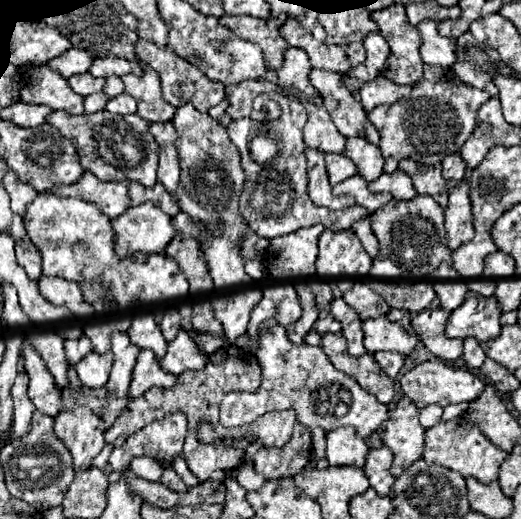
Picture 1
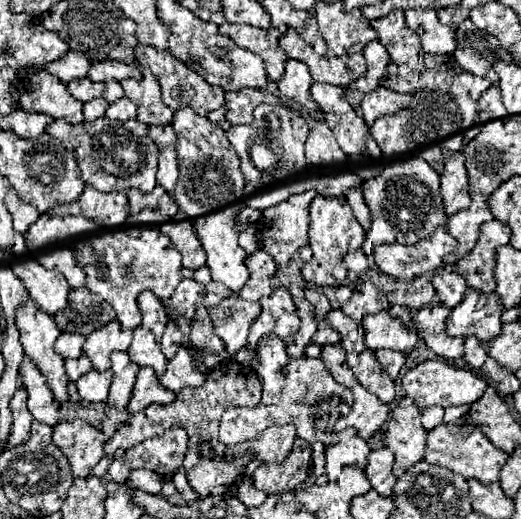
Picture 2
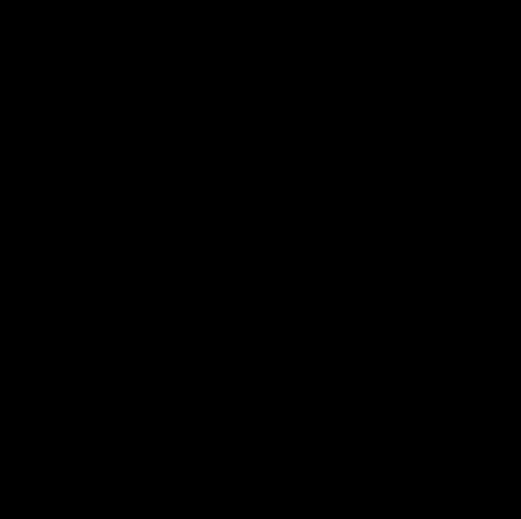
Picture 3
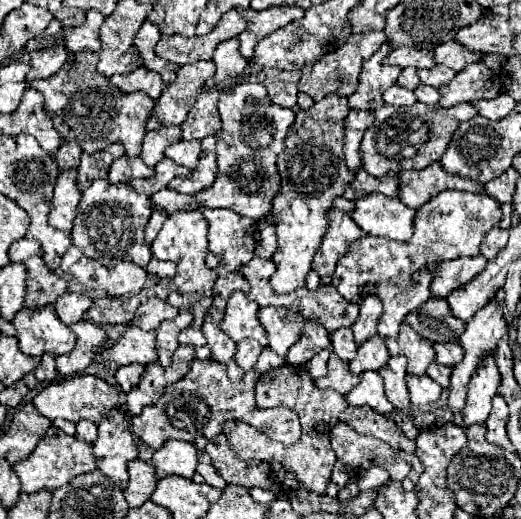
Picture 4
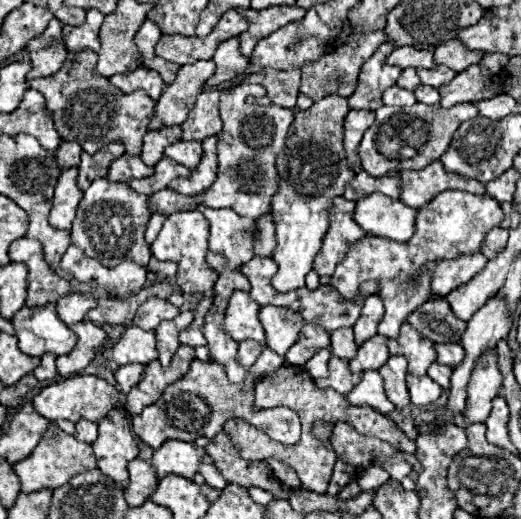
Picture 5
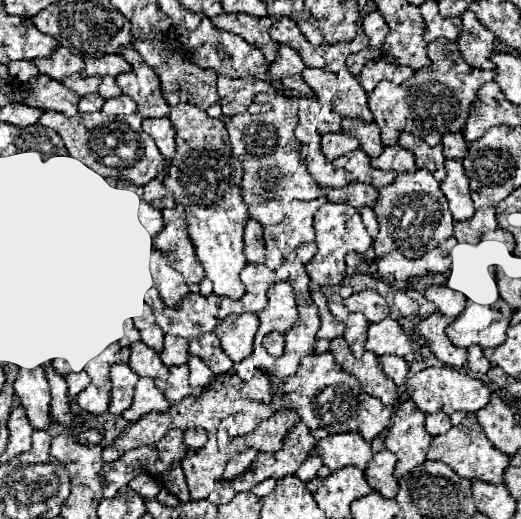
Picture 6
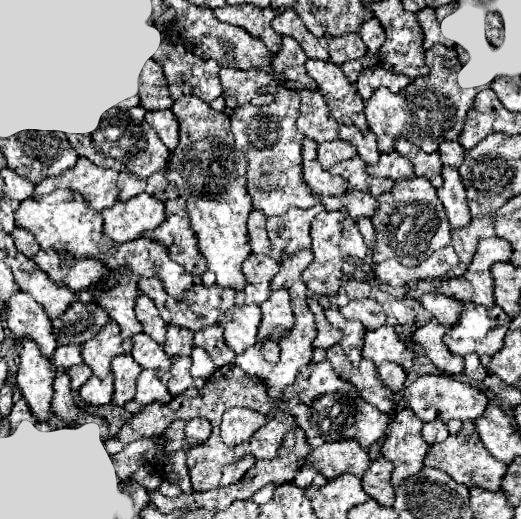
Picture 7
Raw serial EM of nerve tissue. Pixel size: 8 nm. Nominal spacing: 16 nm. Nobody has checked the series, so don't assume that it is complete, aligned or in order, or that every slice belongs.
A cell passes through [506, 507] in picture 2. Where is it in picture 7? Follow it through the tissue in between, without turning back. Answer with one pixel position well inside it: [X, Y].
[493, 508]

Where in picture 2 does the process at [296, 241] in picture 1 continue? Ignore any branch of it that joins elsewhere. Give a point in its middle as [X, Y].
[283, 229]

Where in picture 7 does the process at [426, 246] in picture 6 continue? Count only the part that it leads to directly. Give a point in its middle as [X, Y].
[411, 224]

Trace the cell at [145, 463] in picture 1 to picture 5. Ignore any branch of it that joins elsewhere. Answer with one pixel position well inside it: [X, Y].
[372, 478]

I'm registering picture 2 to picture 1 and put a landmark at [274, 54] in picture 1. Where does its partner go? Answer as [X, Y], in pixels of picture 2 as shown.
[275, 66]

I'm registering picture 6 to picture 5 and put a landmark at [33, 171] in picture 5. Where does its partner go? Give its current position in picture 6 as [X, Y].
[490, 163]

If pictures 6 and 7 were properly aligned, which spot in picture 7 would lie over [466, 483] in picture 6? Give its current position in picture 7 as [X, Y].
[463, 491]

